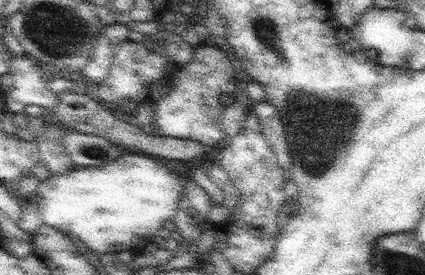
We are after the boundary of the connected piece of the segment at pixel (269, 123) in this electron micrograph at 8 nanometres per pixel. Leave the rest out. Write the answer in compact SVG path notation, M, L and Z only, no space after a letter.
M266 100L254 102L252 108L258 115L265 138L272 146L280 166L283 169L290 169L290 166L292 166L292 150L290 150L290 144L288 144L288 135L286 135L284 124L282 124L280 112L278 112L276 106Z

